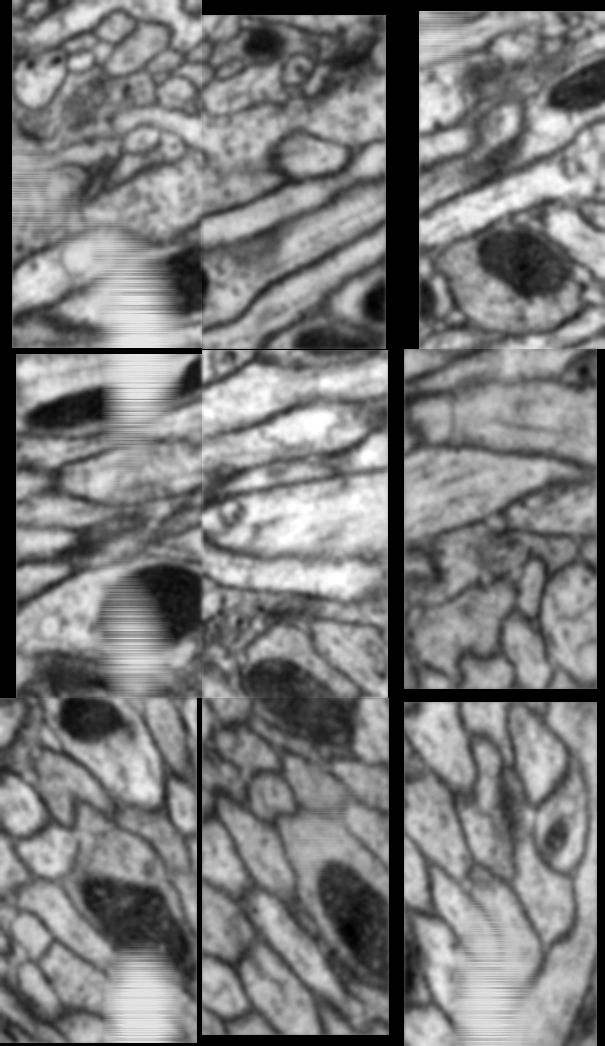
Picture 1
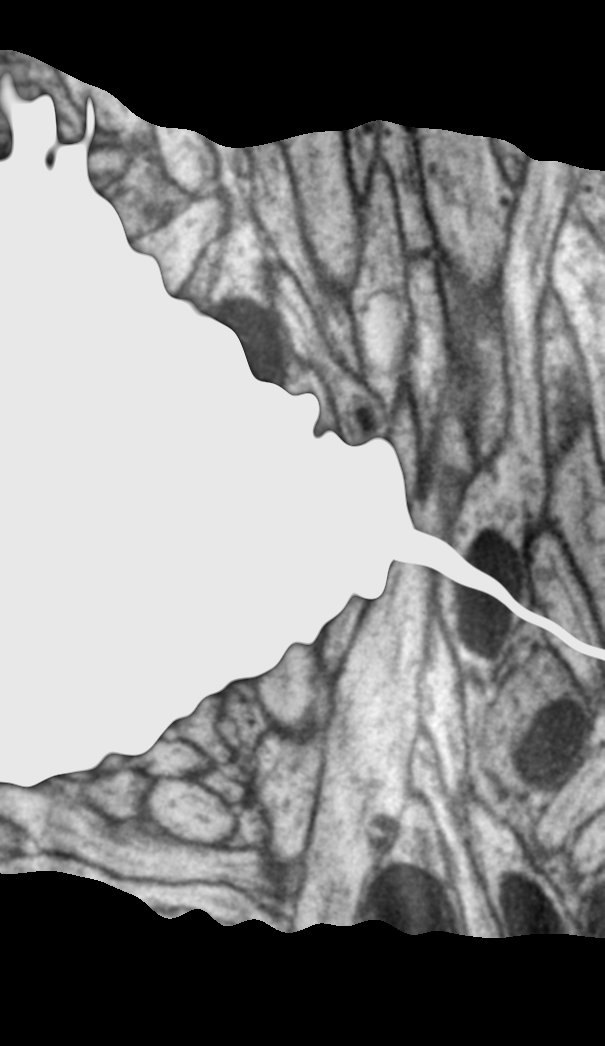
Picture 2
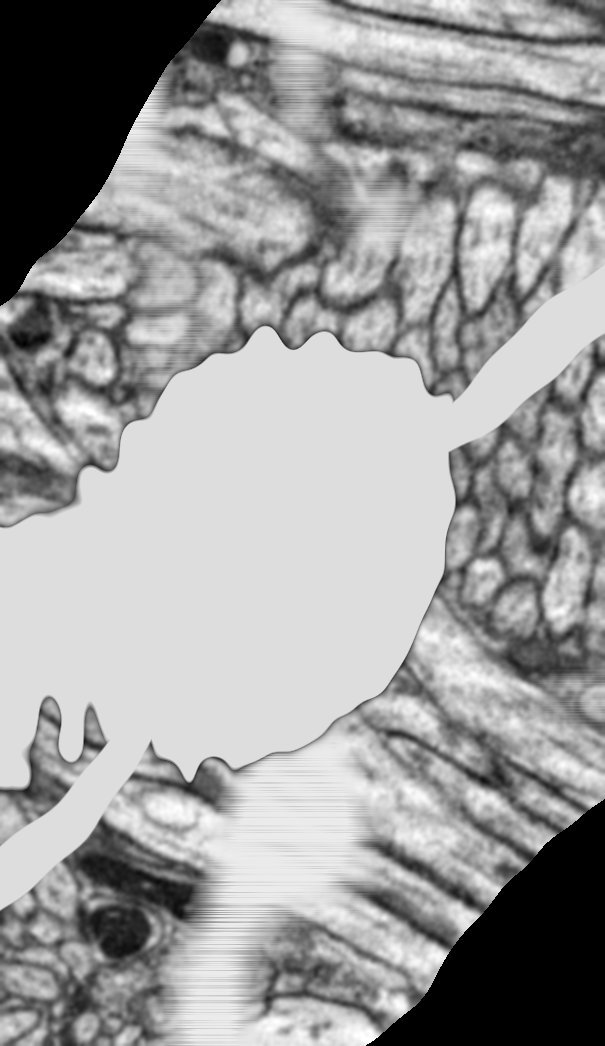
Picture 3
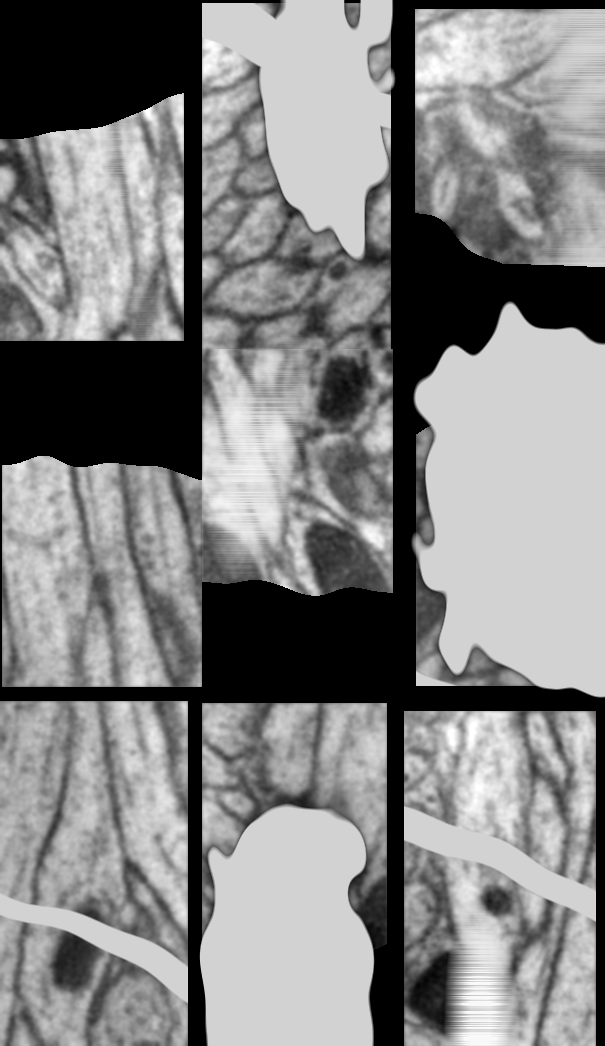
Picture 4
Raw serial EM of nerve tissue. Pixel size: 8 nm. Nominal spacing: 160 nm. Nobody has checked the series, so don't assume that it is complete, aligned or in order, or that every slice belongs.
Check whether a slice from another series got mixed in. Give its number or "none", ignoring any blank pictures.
none

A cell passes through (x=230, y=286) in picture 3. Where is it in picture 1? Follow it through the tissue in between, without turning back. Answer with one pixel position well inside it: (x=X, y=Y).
(x=541, y=759)

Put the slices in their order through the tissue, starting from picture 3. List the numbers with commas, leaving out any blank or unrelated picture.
3, 4, 2, 1

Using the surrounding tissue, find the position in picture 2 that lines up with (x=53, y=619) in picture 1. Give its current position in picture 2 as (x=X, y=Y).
(x=243, y=240)

